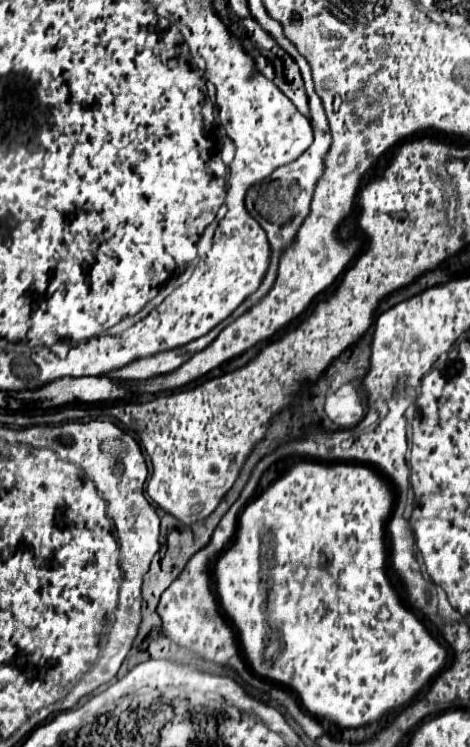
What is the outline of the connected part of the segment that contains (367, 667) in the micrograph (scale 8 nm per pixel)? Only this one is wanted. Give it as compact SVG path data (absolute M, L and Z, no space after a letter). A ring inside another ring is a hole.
M302 461L302 463L294 465L288 475L282 475L278 481L274 481L258 499L254 499L244 509L244 513L238 519L238 531L236 531L232 547L228 551L224 551L214 565L214 579L216 579L218 593L220 593L220 603L228 615L228 619L236 627L242 651L244 651L248 663L252 665L254 673L262 679L270 679L270 681L280 683L280 685L292 689L294 693L298 693L298 699L304 705L304 709L310 715L314 715L316 719L328 719L342 727L356 729L356 727L364 727L368 723L376 723L386 713L394 711L394 707L406 705L420 693L422 687L426 687L430 683L432 677L436 677L436 673L444 667L444 661L446 661L444 649L436 645L436 641L426 631L426 627L416 619L416 615L402 605L402 599L398 597L396 589L392 587L392 583L386 575L386 557L388 555L386 555L386 541L384 541L384 529L386 529L384 525L390 517L392 501L394 501L392 487L388 485L388 481L384 481L384 477L380 477L370 467L356 465L356 463L312 463L312 461L306 463L306 461ZM332 583L336 587L338 587L338 583L342 583L344 589L332 589Z

